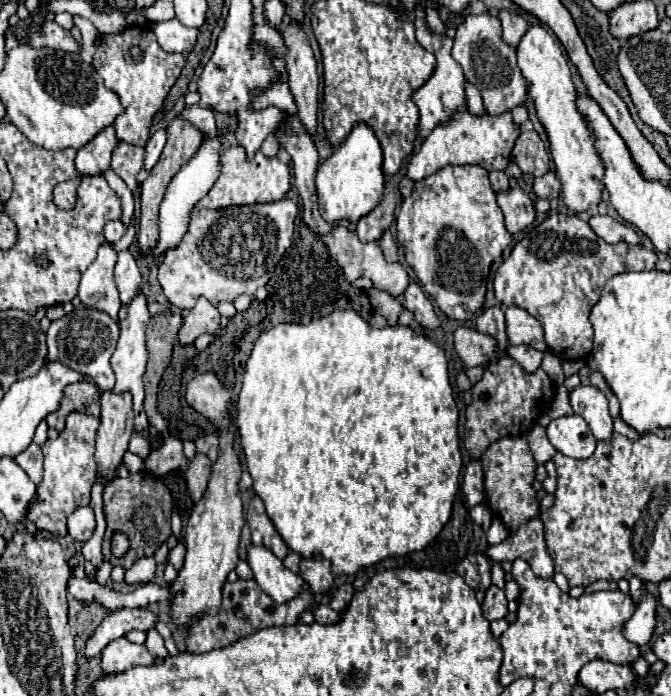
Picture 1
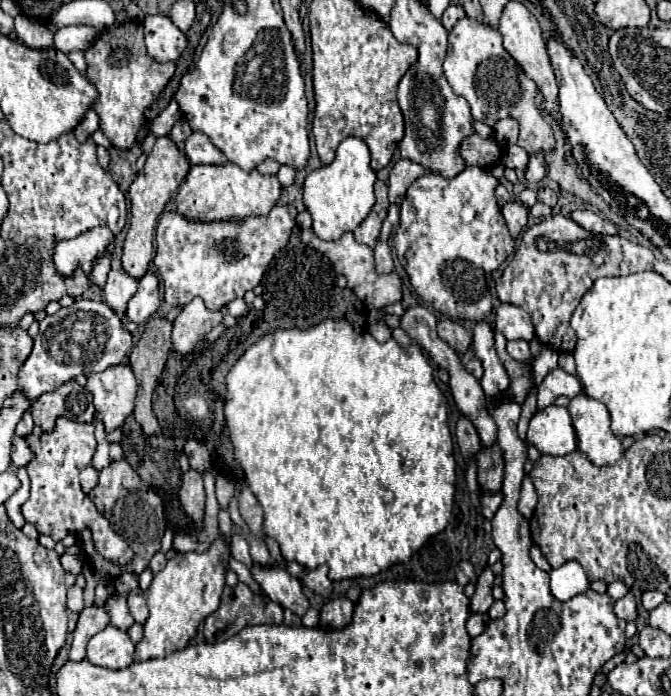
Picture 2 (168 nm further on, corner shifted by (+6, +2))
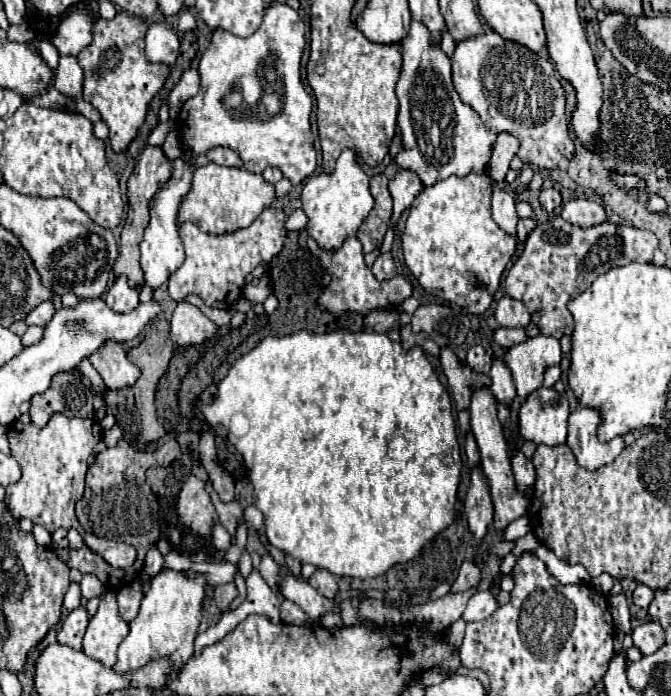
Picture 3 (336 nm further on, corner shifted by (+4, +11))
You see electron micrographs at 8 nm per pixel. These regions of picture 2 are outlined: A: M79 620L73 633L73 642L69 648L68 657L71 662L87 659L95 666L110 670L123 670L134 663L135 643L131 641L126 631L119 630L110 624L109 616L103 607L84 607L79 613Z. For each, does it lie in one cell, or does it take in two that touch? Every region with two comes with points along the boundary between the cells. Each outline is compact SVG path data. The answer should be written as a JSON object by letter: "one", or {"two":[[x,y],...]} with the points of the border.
{"A":{"two":[[109,623],[97,631],[86,643],[86,658]]}}

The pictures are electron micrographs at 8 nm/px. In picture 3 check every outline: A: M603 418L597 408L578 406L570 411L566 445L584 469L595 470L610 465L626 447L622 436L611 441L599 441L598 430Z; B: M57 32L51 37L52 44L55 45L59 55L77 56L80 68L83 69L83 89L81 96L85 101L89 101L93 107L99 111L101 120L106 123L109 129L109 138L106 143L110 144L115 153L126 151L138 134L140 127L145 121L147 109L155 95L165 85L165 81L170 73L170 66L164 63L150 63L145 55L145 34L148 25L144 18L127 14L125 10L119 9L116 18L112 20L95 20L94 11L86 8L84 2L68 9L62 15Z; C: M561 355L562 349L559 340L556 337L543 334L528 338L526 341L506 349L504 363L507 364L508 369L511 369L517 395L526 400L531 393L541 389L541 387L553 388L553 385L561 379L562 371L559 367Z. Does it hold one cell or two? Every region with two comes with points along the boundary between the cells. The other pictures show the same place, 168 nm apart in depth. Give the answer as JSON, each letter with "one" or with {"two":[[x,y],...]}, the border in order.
{"A":"one","B":{"two":[[97,21],[93,26],[92,39],[77,55]]},"C":{"two":[[559,365],[553,364],[544,372],[543,386]]}}

